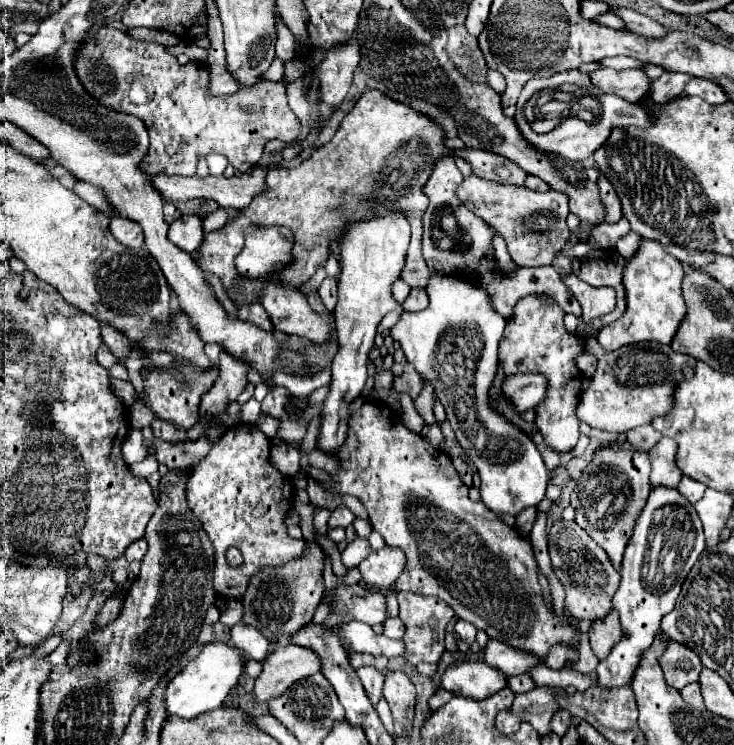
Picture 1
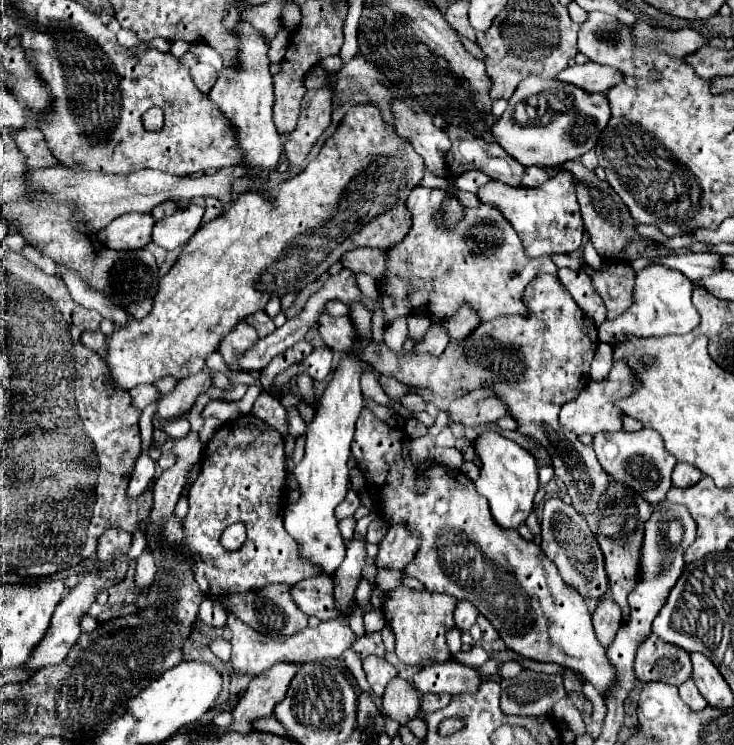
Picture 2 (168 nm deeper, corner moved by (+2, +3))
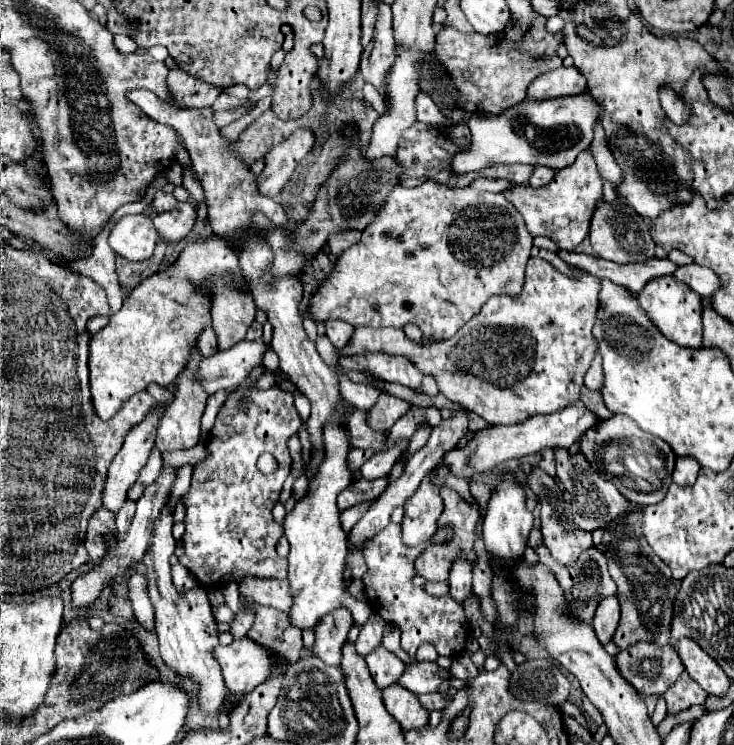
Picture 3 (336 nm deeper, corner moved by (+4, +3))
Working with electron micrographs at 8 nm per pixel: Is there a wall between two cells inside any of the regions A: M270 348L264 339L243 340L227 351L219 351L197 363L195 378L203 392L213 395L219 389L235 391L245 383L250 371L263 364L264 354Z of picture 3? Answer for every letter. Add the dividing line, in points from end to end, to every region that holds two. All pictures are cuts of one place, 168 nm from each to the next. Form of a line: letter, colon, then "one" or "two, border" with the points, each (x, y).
A: one

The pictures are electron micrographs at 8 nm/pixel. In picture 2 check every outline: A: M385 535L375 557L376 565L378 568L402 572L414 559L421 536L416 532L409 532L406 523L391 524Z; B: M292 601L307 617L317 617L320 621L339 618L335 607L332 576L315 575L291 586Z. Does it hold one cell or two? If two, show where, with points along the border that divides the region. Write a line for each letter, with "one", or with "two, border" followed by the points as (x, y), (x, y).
A: one
B: one

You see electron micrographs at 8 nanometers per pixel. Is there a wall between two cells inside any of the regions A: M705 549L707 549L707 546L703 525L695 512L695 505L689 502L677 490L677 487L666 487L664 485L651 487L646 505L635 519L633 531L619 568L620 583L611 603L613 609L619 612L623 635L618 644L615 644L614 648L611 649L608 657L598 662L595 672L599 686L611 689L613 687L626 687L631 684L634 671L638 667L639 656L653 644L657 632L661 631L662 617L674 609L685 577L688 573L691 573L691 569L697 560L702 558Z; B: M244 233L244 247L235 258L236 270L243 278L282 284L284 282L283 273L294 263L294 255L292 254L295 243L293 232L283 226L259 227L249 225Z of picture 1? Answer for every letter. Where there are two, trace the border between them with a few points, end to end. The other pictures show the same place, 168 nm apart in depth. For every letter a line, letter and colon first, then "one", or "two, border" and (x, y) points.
A: one
B: one

